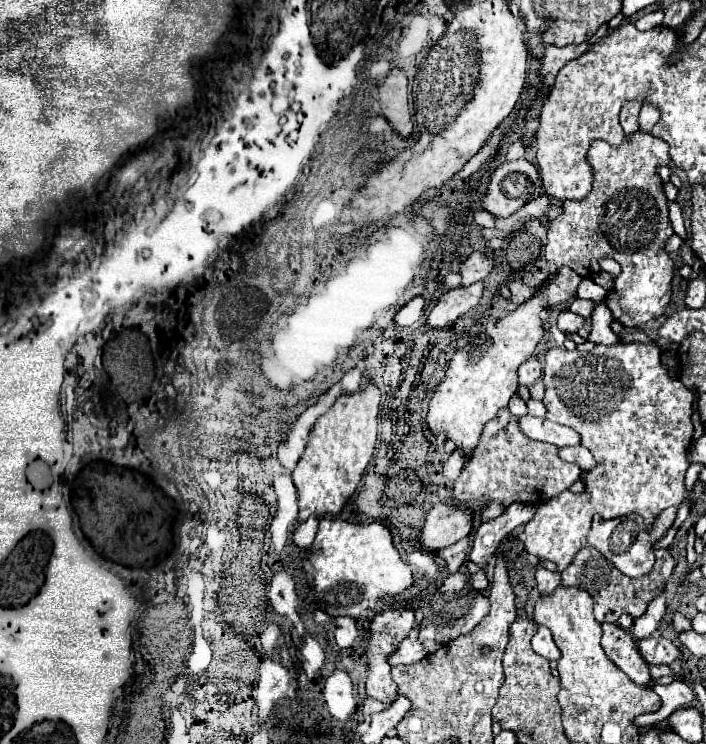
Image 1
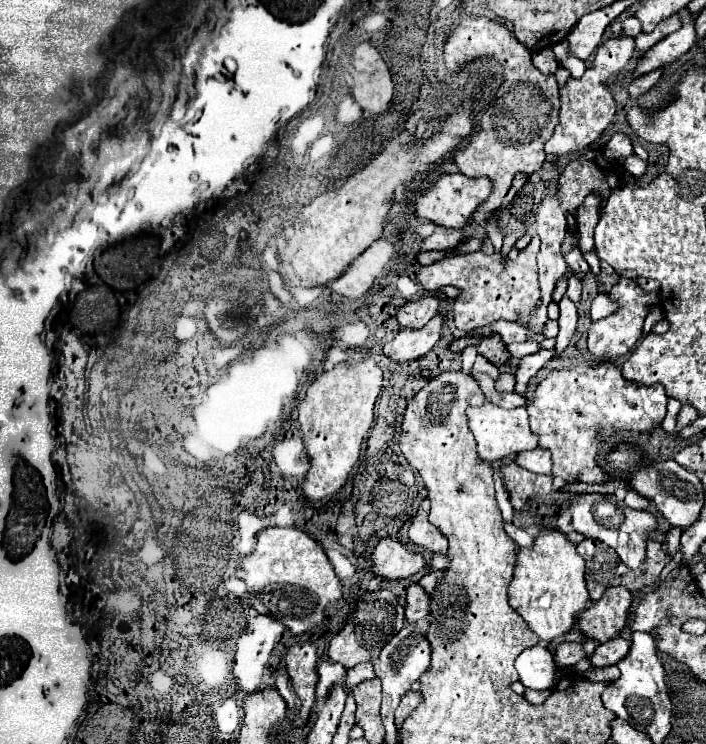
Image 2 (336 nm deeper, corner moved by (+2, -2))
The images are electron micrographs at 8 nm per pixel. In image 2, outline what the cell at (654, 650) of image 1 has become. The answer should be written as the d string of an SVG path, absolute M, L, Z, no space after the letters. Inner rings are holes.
M621 636L605 642L605 644L599 644L597 650L589 656L589 662L591 666L613 666L617 664L617 660L623 660L623 656L629 652L629 642L623 640Z

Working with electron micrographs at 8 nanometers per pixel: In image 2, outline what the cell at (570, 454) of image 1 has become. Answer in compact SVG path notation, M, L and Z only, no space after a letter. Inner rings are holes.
M535 448L535 450L529 450L529 452L519 452L515 462L529 470L529 472L535 472L535 474L551 474L551 454L541 450L541 448Z

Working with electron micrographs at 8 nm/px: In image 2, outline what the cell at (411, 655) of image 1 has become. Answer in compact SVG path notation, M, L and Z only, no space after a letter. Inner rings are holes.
M365 662L365 664L357 664L353 668L347 670L347 688L353 690L357 684L361 684L363 680L371 680L375 674L373 674L373 666L371 662Z

